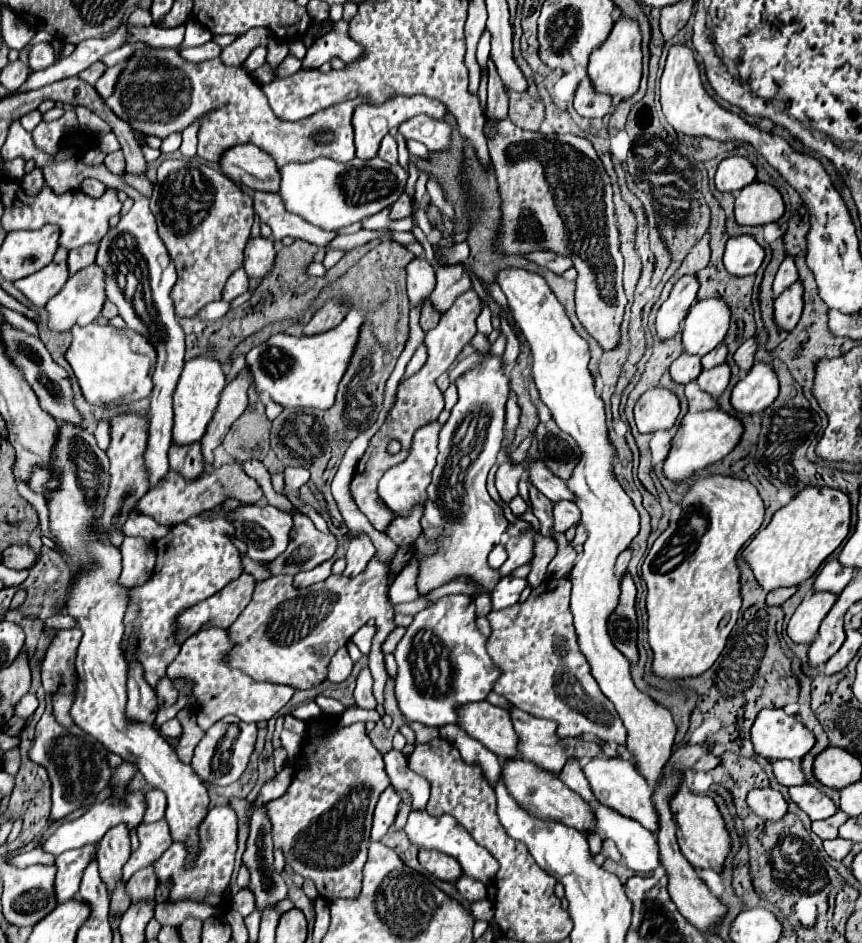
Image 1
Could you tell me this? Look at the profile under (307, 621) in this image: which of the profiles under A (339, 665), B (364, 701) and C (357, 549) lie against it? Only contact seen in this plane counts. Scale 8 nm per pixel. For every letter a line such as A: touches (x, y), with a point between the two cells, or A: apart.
A: touches (330, 658)
B: touches (372, 684)
C: touches (360, 572)

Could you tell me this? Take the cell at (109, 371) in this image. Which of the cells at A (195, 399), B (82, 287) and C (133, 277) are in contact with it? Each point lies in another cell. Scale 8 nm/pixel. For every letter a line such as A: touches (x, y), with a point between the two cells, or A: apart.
A: apart
B: touches (82, 326)
C: touches (155, 352)

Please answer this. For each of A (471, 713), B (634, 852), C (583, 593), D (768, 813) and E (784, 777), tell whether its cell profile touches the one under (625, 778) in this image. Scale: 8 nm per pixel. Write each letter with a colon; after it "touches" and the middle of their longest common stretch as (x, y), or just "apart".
A: apart
B: touches (627, 816)
C: touches (639, 771)
D: apart
E: apart

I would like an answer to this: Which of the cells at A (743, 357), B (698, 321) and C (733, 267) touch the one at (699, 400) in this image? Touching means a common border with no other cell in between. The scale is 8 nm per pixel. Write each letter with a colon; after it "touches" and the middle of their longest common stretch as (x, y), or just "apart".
A: apart
B: apart
C: apart

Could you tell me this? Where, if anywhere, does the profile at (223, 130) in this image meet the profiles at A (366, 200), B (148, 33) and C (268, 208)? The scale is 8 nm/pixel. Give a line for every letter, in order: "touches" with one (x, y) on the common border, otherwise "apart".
A: touches (316, 158)
B: touches (165, 47)
C: apart

